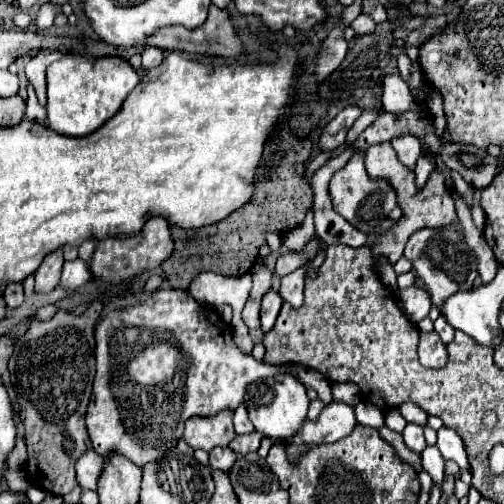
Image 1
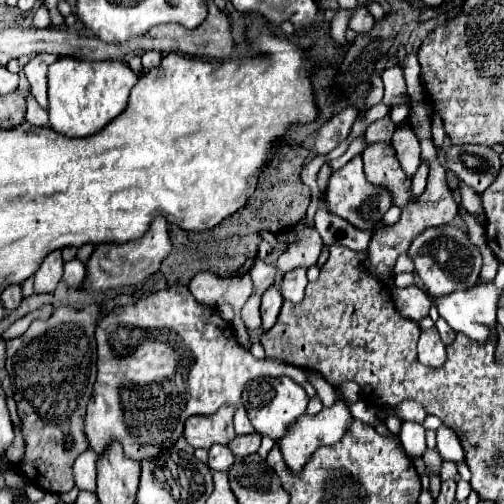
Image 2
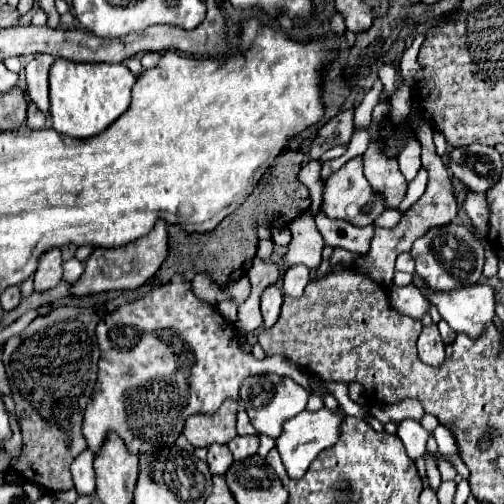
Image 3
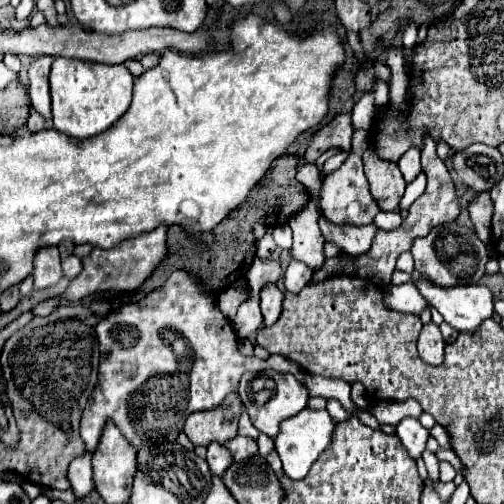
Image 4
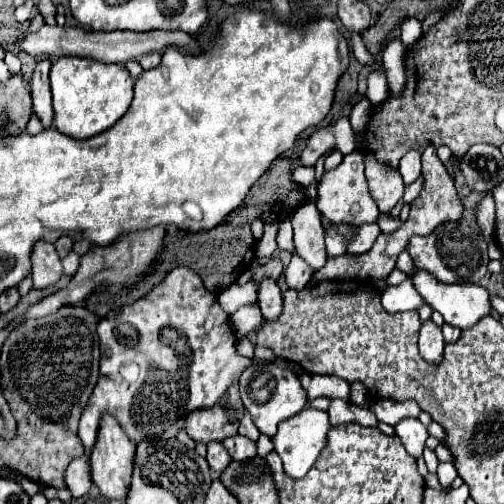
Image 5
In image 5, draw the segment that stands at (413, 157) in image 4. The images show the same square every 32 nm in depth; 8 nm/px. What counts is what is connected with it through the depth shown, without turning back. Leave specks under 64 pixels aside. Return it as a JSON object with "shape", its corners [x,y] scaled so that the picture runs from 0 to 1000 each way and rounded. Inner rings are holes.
{"shape":[[[810,302],[792,323],[792,341],[802,367],[813,367],[835,347],[835,304]]]}

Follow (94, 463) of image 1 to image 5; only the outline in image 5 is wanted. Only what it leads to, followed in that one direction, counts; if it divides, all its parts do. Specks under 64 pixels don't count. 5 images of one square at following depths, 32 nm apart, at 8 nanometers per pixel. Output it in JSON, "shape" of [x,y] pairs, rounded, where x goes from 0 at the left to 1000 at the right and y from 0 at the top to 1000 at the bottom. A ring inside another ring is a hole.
{"shape":[[[159,905],[151,913],[143,913],[143,921],[135,921],[131,937],[127,937],[127,956],[131,968],[139,972],[143,988],[159,988],[171,984],[183,952],[179,952],[179,917],[171,905]]]}

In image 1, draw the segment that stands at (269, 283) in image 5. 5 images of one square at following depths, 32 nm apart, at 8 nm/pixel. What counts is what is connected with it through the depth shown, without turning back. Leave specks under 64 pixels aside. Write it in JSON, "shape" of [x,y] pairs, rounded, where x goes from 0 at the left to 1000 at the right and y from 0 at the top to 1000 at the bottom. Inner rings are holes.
{"shape":[[[532,575],[520,591],[520,615],[516,615],[516,635],[520,635],[520,659],[532,659],[540,655],[548,631],[552,631],[552,619],[556,619],[556,607],[560,607],[560,591],[548,575]]]}

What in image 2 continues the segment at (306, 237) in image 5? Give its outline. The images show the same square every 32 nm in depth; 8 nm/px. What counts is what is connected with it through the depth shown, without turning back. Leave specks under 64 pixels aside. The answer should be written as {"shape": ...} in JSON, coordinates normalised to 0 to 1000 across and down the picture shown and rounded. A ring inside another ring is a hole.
{"shape":[[[595,437],[579,448],[579,456],[591,464],[591,476],[567,492],[563,504],[556,504],[548,532],[567,544],[567,536],[591,532],[591,528],[627,528],[631,508],[639,500],[643,480],[635,476],[635,464],[623,456],[623,448],[611,444],[611,437]]]}

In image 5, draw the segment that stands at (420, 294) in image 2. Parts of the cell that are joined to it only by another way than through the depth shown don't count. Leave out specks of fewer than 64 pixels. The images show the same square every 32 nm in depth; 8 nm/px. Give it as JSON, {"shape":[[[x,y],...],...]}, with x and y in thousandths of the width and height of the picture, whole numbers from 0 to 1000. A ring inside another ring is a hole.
{"shape":[[[806,552],[798,563],[774,567],[758,579],[758,607],[778,623],[806,619],[806,615],[829,615],[833,603],[841,603],[841,599],[837,599],[833,583],[825,579],[813,552]]]}

